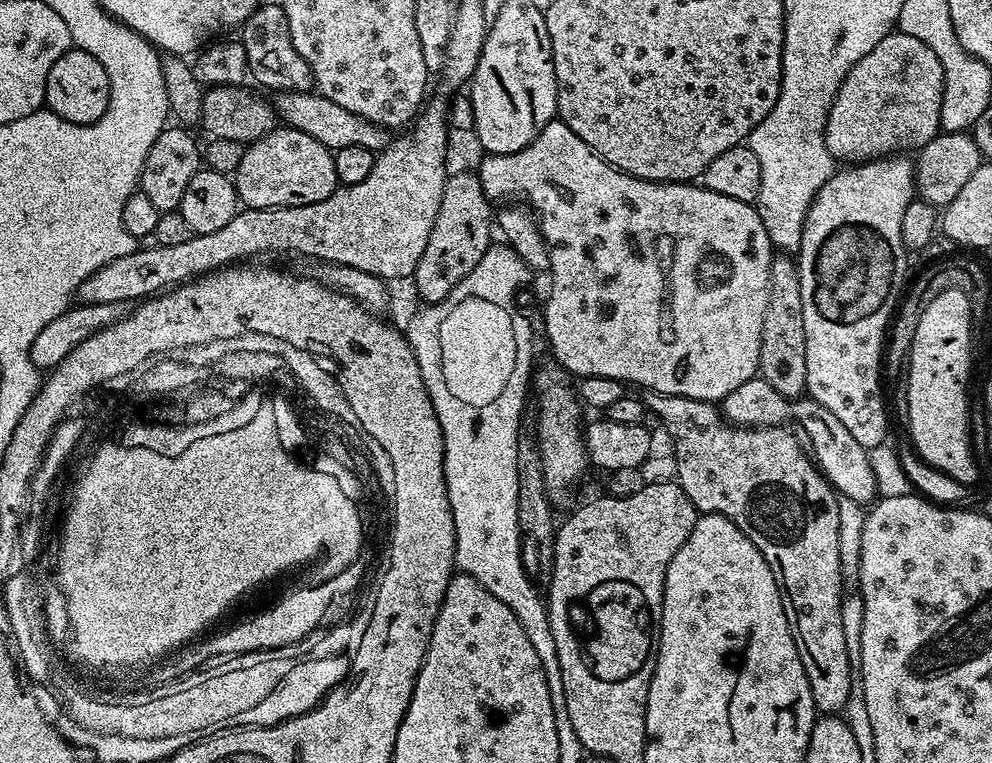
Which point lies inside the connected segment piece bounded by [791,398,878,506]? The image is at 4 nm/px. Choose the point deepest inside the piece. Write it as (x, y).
(847, 465)

